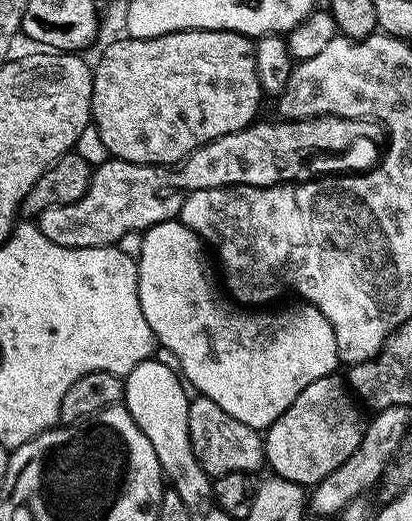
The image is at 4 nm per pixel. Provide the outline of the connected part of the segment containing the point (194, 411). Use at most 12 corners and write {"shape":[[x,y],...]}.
{"shape":[[212,398],[188,410],[190,445],[211,478],[266,464],[263,433]]}

